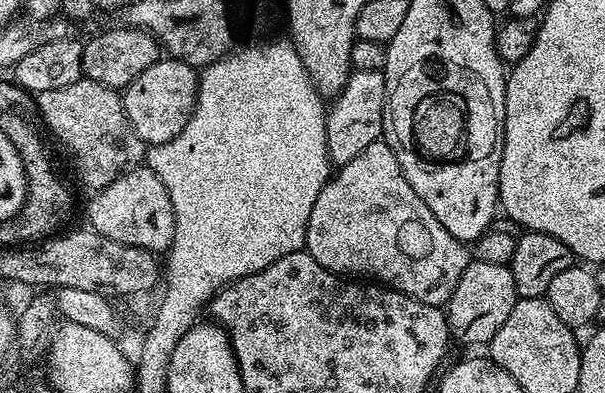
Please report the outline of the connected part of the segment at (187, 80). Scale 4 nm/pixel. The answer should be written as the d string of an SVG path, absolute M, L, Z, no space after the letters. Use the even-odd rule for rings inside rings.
M166 55L152 63L148 71L140 71L140 75L136 75L136 79L132 79L132 83L121 90L122 106L128 123L147 146L168 143L168 139L176 139L176 135L184 131L198 98L199 76L199 70L195 66L187 61L175 61Z

